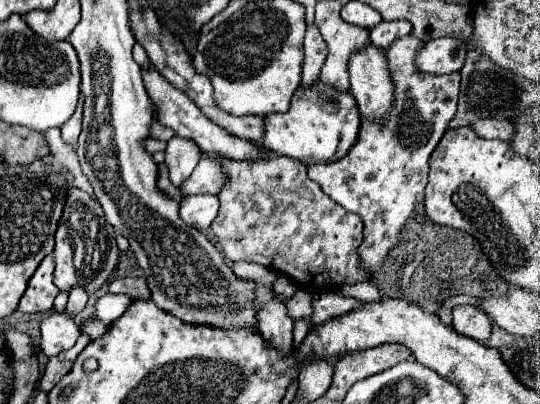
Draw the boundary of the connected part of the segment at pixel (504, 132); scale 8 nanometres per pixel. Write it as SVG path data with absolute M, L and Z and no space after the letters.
M485 119L485 121L479 121L479 123L471 125L471 127L479 137L501 139L505 143L511 143L513 135L515 135L515 125L511 121L507 121L507 119Z

